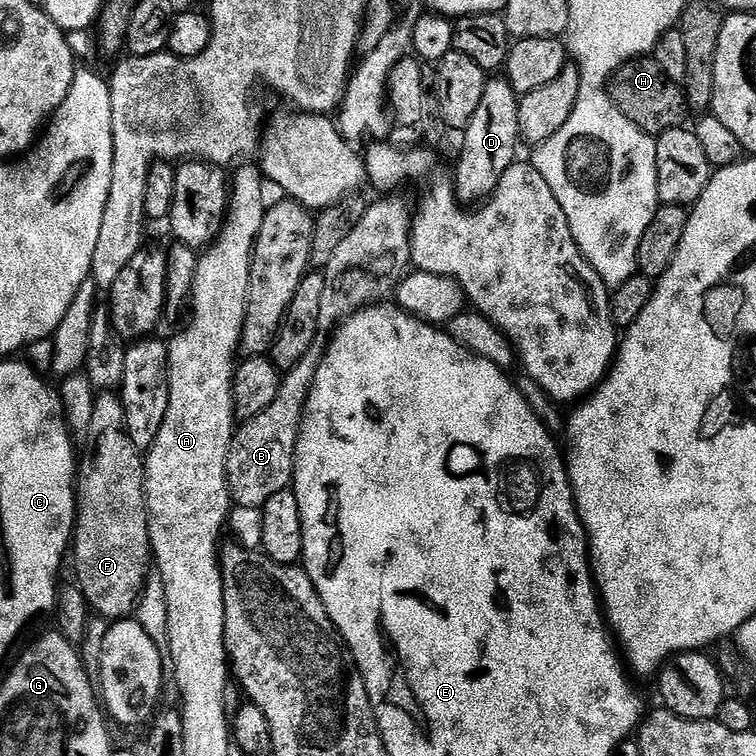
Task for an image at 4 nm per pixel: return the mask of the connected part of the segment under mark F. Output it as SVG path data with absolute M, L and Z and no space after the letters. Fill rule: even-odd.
M104 390L96 396L96 405L93 410L93 420L90 427L92 434L92 457L88 461L81 463L78 468L78 523L74 533L74 556L76 552L76 576L75 583L79 584L80 589L84 591L84 597L88 599L89 605L93 609L96 608L103 619L113 622L131 617L137 611L137 605L141 601L144 594L145 585L150 580L148 575L148 567L151 569L154 564L152 555L152 539L148 533L148 491L144 488L144 461L145 457L141 450L136 448L134 442L128 435L126 410L123 408L121 397L115 391Z

